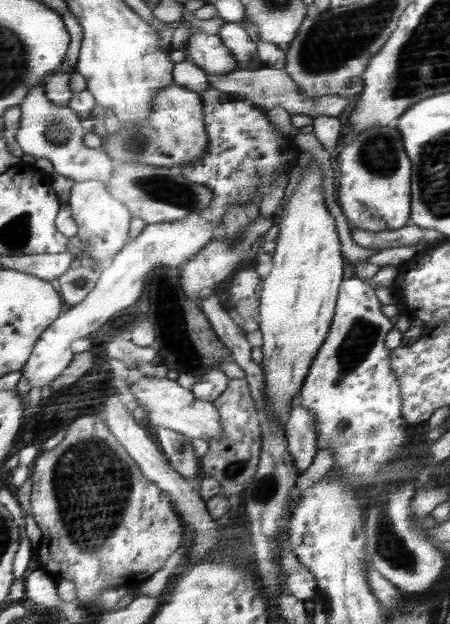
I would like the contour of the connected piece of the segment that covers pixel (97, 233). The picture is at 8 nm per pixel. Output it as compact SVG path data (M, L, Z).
M99 180L77 181L71 189L70 206L74 208L74 218L80 222L80 236L88 245L86 261L94 261L96 268L104 269L112 262L114 255L122 249L128 240L130 212L126 206L116 200L106 186Z

